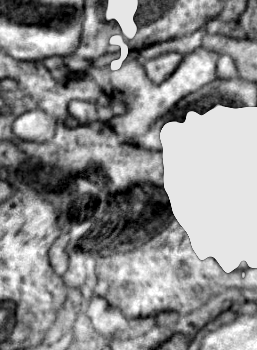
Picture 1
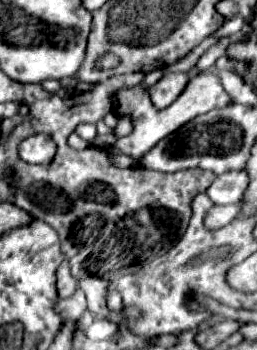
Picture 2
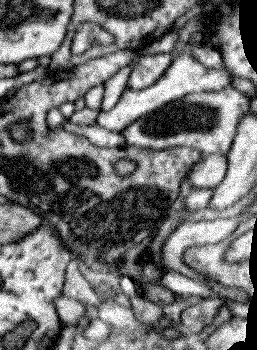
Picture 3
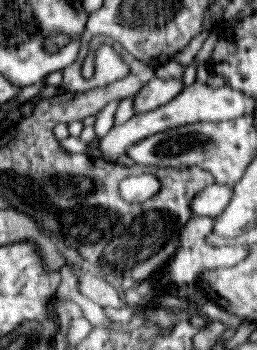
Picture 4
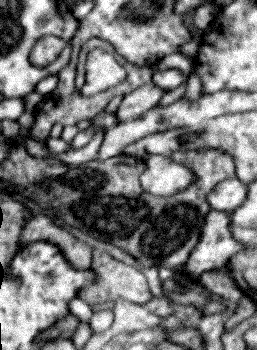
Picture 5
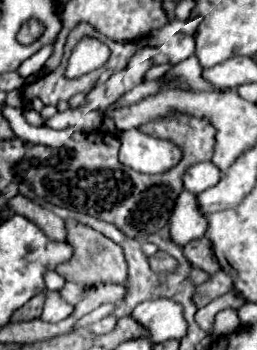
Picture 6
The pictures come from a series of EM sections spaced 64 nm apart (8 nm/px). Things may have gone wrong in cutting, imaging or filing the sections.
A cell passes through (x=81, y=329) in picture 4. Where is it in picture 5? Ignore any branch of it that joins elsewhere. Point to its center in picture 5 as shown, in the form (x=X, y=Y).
(x=101, y=321)

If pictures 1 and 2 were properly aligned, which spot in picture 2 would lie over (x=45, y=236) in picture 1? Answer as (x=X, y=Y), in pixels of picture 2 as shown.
(x=53, y=258)

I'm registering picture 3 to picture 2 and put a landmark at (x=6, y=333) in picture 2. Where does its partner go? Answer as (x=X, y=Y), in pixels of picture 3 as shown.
(x=16, y=332)

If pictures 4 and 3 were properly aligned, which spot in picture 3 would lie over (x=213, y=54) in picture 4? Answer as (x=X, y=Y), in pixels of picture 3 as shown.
(x=198, y=31)

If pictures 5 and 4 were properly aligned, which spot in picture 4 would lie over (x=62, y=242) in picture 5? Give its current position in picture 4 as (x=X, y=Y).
(x=37, y=245)

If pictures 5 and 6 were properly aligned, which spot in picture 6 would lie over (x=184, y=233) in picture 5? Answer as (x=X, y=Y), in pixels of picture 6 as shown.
(x=162, y=210)

